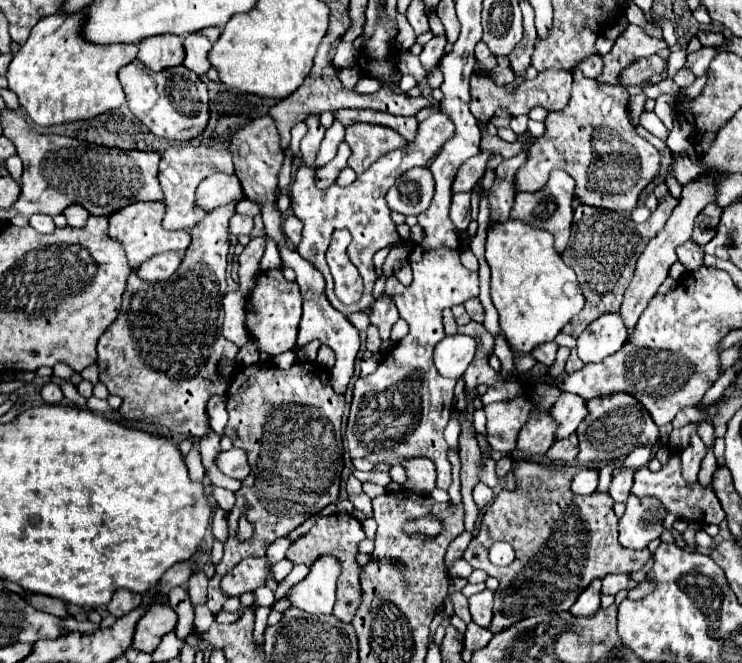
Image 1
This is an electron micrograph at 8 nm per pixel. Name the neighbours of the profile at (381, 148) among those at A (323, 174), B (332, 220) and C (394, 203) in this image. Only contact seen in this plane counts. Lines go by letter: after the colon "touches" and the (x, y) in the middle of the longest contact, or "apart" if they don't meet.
A: touches (350, 150)
B: touches (382, 156)
C: apart

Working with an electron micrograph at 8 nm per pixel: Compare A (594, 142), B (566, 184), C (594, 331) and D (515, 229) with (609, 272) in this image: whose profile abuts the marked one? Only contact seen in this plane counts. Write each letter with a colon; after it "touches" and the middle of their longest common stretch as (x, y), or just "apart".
A: touches (604, 208)
B: touches (570, 231)
C: touches (595, 319)
D: touches (580, 289)

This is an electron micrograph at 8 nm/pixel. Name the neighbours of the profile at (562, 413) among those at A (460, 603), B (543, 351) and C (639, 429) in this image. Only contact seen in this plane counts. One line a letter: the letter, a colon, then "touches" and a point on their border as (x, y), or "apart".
A: apart
B: apart
C: touches (584, 418)

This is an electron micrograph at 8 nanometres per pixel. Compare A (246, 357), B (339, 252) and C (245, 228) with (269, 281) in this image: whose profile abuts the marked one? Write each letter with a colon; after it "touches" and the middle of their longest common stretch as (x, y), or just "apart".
A: touches (256, 347)
B: apart
C: apart

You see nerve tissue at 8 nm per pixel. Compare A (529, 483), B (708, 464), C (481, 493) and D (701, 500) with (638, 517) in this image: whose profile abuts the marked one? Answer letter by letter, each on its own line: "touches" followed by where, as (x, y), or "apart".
A: touches (632, 548)
B: apart
C: apart
D: touches (652, 497)

